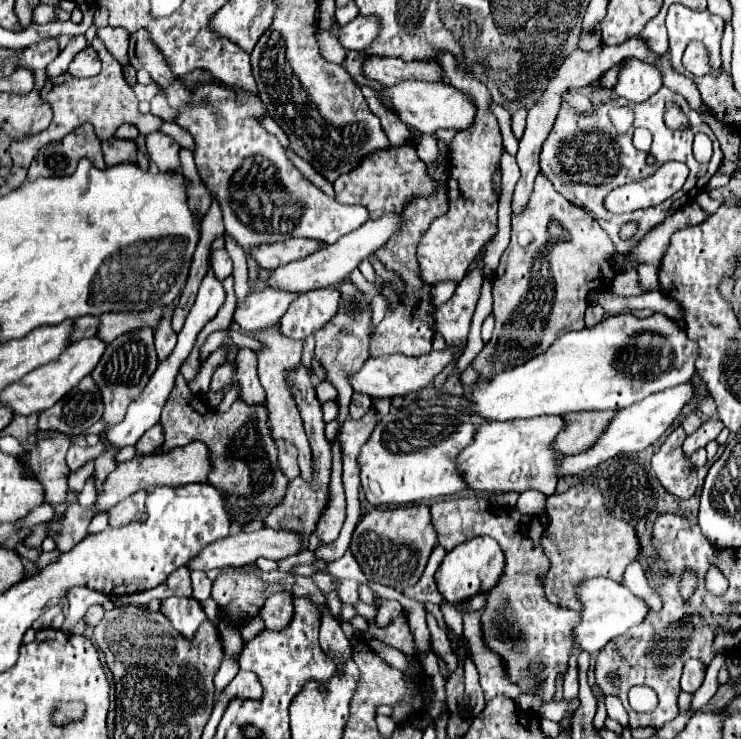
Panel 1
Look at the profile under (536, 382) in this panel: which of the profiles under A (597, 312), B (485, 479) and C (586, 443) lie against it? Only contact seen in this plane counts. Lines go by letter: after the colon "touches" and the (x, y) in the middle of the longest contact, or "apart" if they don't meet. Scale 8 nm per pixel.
A: touches (594, 324)
B: touches (522, 418)
C: touches (590, 410)

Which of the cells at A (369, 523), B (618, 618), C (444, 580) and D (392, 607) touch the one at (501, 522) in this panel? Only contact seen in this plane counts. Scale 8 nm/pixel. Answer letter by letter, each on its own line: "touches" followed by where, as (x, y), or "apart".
A: touches (432, 523)
B: touches (572, 641)
C: touches (500, 548)
D: apart

